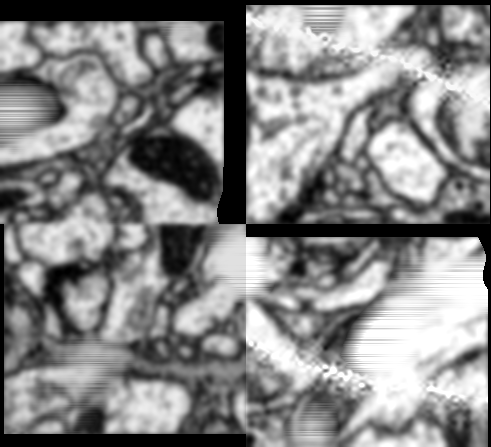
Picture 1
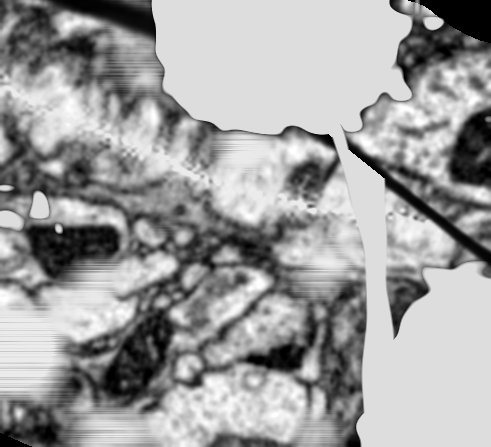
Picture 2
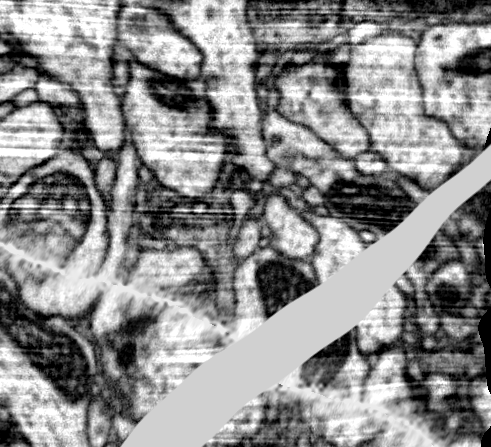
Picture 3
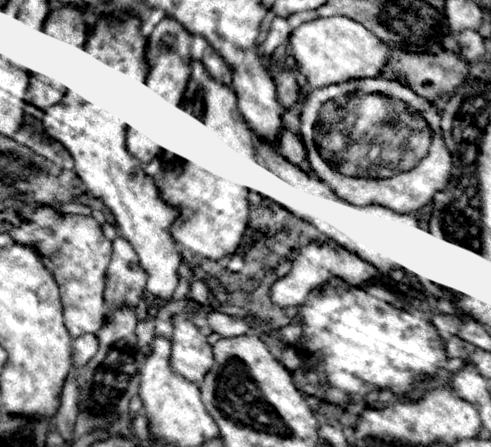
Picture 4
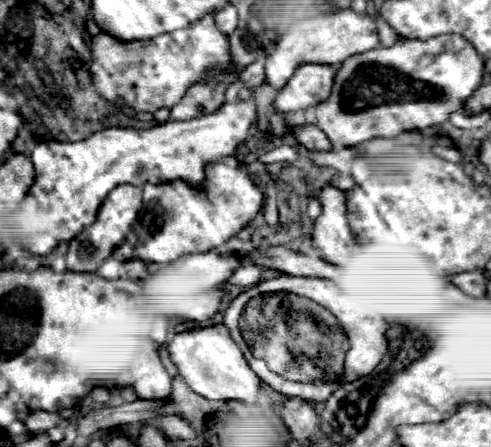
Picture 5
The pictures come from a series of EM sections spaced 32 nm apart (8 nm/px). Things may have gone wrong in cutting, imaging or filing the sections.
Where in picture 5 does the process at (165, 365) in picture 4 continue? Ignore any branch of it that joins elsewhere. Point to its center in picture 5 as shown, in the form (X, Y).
(328, 39)

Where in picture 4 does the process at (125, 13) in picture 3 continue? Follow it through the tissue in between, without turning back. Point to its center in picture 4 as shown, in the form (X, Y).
(169, 55)

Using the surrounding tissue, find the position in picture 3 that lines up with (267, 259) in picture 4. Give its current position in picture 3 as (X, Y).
(174, 228)

